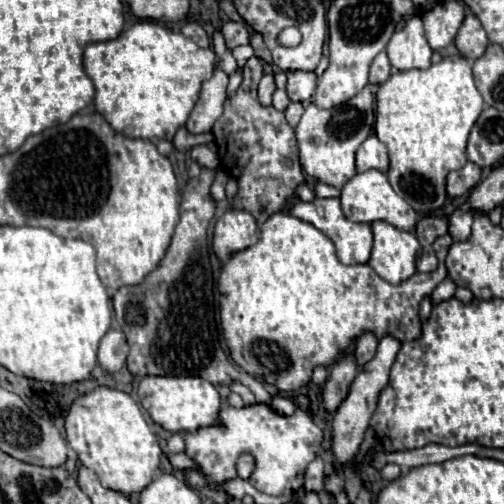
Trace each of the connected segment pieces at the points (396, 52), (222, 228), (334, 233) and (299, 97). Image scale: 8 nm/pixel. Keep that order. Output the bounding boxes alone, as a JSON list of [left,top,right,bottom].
[[388,16,432,70],[214,210,258,262],[288,198,372,264],[286,72,316,102]]

